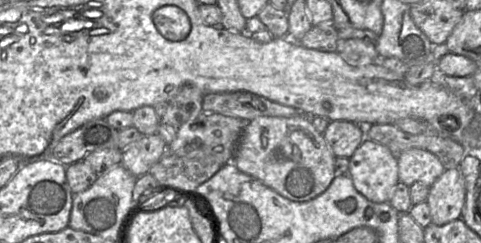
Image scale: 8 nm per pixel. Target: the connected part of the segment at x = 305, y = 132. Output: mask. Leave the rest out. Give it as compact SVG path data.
M260 116L244 123L244 130L237 143L233 163L243 173L261 181L281 196L296 202L310 201L327 190L335 178L335 156L331 152L324 135L310 122L310 117L290 118Z

